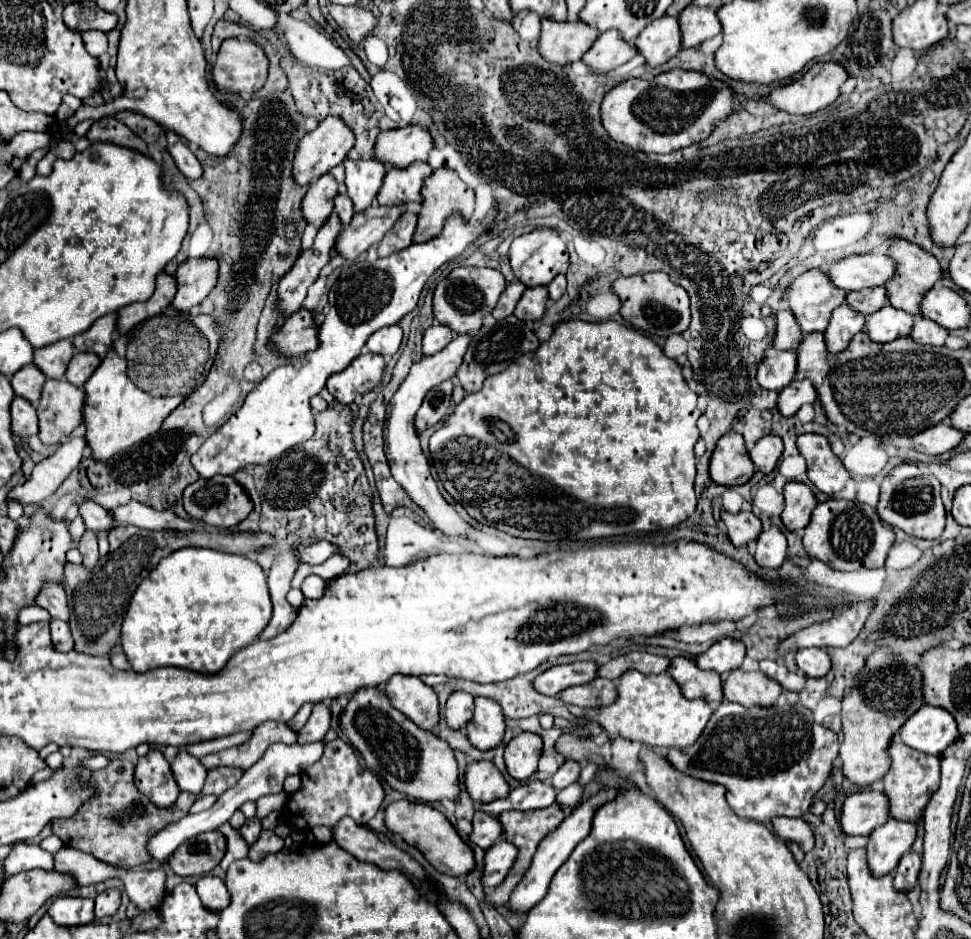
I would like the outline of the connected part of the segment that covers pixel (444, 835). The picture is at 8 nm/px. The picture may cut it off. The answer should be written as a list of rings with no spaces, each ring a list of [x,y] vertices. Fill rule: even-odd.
[[[410,800],[392,802],[386,808],[386,826],[390,832],[400,834],[406,844],[416,846],[438,872],[444,872],[448,876],[462,876],[474,868],[474,854],[472,854],[470,846],[466,846],[462,842],[462,838],[452,828],[448,818],[428,804],[410,802]]]

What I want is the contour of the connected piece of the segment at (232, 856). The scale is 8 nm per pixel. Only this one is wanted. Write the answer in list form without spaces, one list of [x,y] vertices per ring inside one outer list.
[[[224,824],[224,826],[220,828],[220,832],[224,832],[224,836],[228,836],[228,852],[226,852],[224,860],[220,862],[222,870],[228,870],[228,866],[230,866],[234,860],[246,858],[246,854],[248,854],[248,846],[246,846],[244,838],[240,838],[242,834],[236,832],[230,824]]]

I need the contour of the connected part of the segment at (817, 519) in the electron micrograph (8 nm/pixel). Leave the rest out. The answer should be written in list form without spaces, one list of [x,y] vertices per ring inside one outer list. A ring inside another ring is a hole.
[[[826,500],[820,502],[814,512],[812,512],[812,520],[810,524],[804,528],[804,548],[812,558],[822,560],[826,566],[830,566],[832,570],[860,570],[860,568],[882,568],[888,556],[890,546],[894,544],[894,530],[886,524],[882,524],[882,520],[876,514],[876,508],[864,504],[860,506],[858,502],[852,500]]]

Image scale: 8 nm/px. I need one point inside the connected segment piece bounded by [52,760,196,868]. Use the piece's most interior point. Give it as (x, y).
(114, 827)

